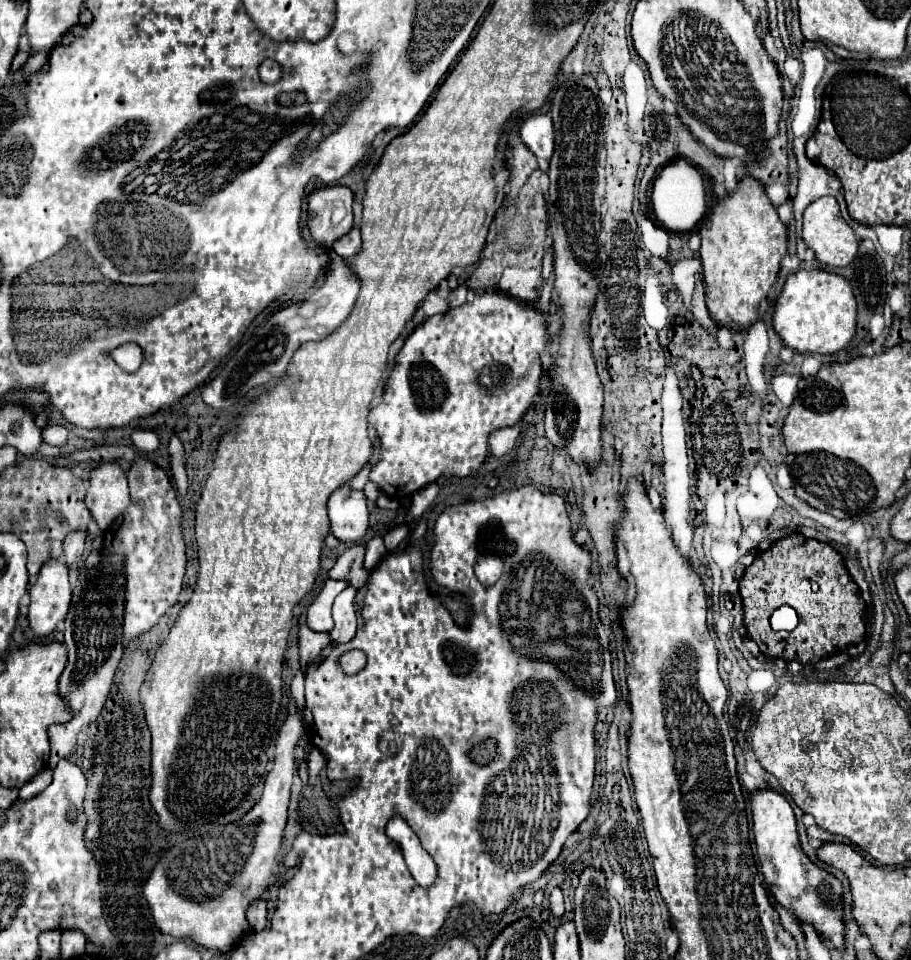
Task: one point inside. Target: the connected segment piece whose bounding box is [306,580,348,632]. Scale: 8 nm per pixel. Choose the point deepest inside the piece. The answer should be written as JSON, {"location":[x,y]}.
{"location":[319,618]}

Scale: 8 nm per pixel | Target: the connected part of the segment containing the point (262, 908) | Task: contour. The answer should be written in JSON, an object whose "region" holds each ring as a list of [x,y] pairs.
{"region":[[[256,898],[250,906],[248,906],[248,912],[246,912],[246,918],[248,922],[252,924],[252,928],[264,928],[268,924],[266,920],[266,900],[264,898]]]}

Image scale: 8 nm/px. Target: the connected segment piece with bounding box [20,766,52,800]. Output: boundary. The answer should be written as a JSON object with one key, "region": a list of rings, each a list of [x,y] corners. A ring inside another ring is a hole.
{"region":[[[46,766],[44,770],[40,770],[26,786],[20,788],[20,798],[26,800],[26,798],[32,798],[36,794],[40,794],[48,784],[52,782],[52,770]]]}

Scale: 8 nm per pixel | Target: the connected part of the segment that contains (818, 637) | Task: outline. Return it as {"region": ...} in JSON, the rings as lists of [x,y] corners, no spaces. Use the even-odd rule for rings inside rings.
{"region":[[[788,534],[776,540],[776,544],[768,548],[768,552],[758,554],[740,578],[740,596],[744,604],[744,626],[748,638],[752,638],[758,644],[760,652],[768,658],[782,658],[784,662],[796,660],[800,664],[818,662],[838,650],[844,650],[850,644],[862,642],[866,634],[866,606],[860,598],[858,586],[852,582],[848,570],[844,568],[842,554],[830,544],[804,538],[802,534]],[[782,604],[788,604],[798,612],[800,624],[794,628],[794,632],[774,632],[770,628],[768,618],[772,610],[776,610]]]}

